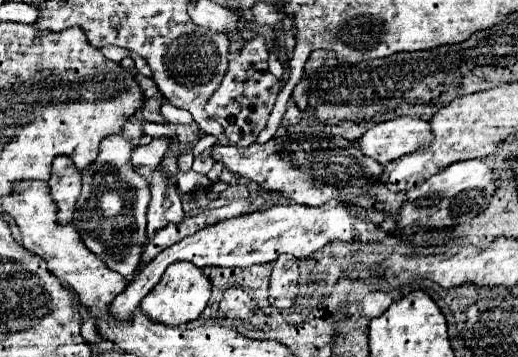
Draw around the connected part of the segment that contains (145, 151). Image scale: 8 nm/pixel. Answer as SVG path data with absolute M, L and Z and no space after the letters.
M153 138L151 144L147 146L137 146L131 152L131 166L137 174L141 176L151 176L151 172L159 166L159 162L163 160L163 154L167 152L171 144L171 138Z

